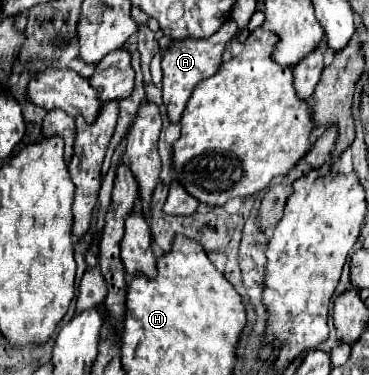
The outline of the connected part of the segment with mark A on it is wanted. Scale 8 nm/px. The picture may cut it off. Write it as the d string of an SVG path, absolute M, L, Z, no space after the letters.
M235 21L223 23L223 27L213 33L207 39L185 39L185 41L173 41L173 45L163 55L163 103L167 107L167 115L171 123L179 123L185 103L189 101L195 85L211 75L215 75L223 63L223 51L227 43L237 35L239 27Z

